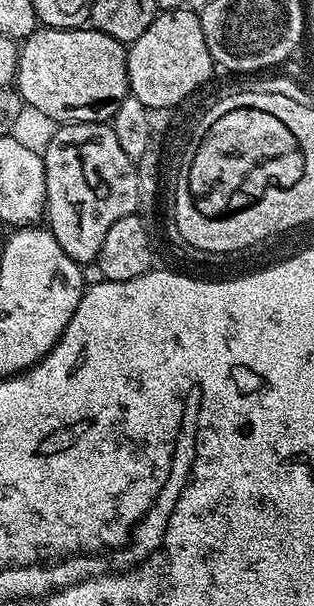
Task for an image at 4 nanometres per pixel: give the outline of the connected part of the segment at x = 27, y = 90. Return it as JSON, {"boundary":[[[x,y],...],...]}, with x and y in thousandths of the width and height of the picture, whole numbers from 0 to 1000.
{"boundary":[[[296,43],[124,45],[57,81],[51,150],[73,173],[197,205],[322,205],[363,196],[363,180],[411,149],[404,74]]]}

